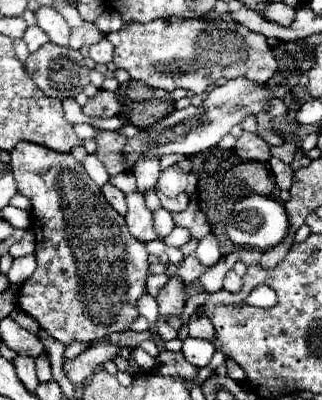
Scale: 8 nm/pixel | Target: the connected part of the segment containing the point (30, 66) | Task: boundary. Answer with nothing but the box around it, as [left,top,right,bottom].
[25,42,89,100]

